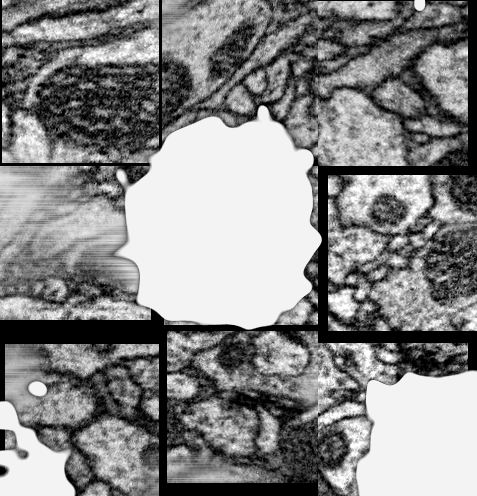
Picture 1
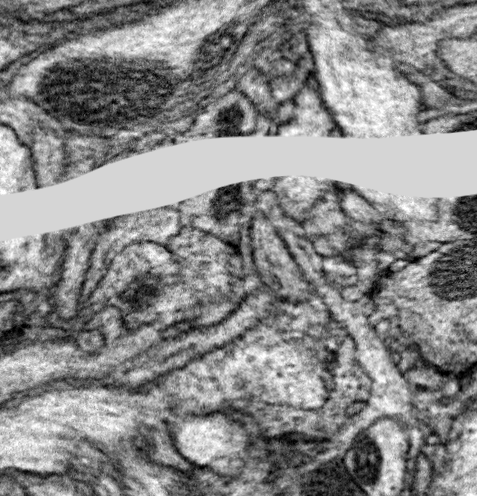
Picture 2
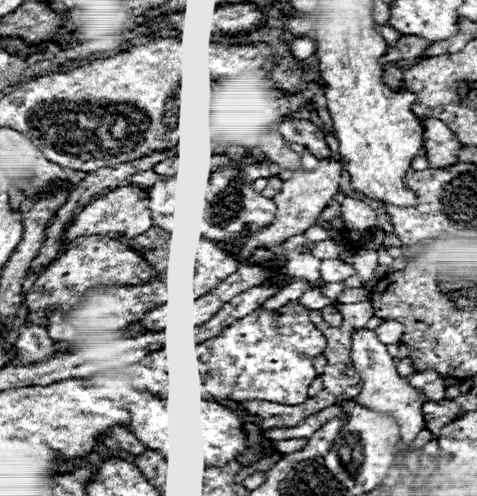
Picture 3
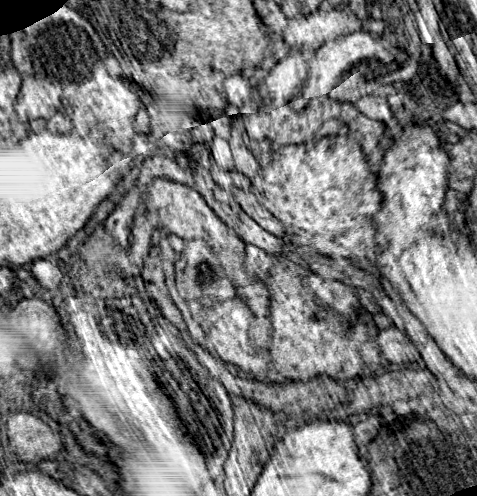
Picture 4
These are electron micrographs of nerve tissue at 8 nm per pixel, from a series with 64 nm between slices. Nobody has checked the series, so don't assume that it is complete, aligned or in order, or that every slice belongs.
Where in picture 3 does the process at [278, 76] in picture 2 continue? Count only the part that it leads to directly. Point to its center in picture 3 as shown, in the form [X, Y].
[303, 132]

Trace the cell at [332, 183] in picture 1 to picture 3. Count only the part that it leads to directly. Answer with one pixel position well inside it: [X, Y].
[356, 215]

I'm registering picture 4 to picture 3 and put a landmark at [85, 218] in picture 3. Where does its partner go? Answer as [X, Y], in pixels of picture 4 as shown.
[262, 372]

